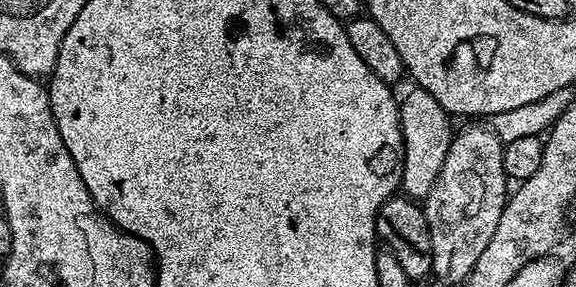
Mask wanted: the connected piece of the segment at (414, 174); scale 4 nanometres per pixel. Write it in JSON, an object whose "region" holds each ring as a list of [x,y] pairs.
{"region":[[[414,87],[401,100],[400,130],[403,135],[403,171],[401,173],[401,188],[412,199],[423,199],[428,196],[438,171],[445,163],[452,138],[450,131],[451,118],[441,104],[425,89]]]}

